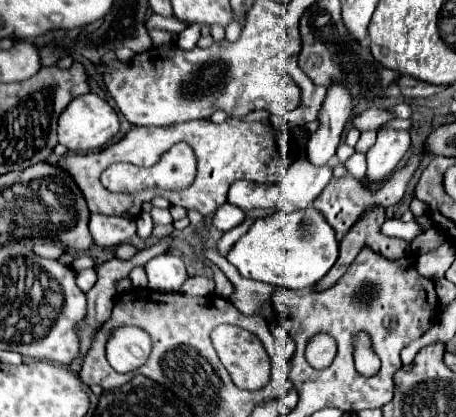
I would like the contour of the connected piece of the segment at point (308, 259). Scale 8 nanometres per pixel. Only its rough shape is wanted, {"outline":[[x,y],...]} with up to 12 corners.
{"outline":[[319,209],[259,217],[231,247],[241,277],[297,291],[339,245]]}

